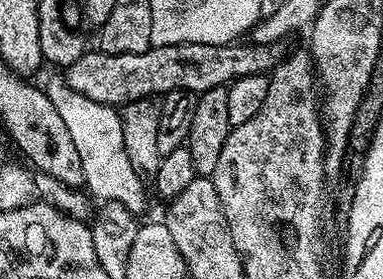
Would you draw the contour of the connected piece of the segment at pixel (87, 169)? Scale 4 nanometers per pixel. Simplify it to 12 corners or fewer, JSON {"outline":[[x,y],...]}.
{"outline":[[44,81],[98,201],[134,216],[144,181],[123,146],[120,111]]}

